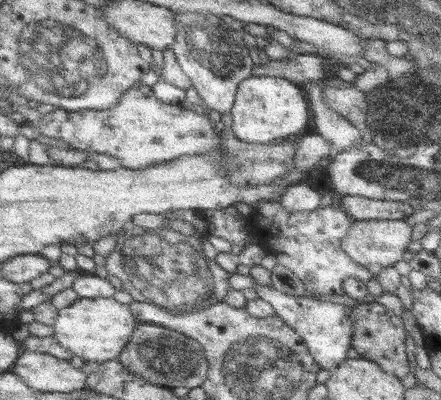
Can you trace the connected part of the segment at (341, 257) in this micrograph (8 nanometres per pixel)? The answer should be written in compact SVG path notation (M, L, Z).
M263 201L255 206L255 213L250 219L250 228L253 231L255 228L259 235L257 239L260 245L264 246L270 254L277 256L277 261L285 266L288 266L292 271L295 271L305 283L309 292L314 295L346 295L344 291L344 281L352 277L368 283L376 278L374 274L363 265L356 263L353 257L348 255L348 252L342 247L343 239L350 234L350 229L354 227L356 220L350 218L348 211L344 210L342 203L335 201L332 206L325 207L307 213L288 212L284 208L284 204L275 201Z

